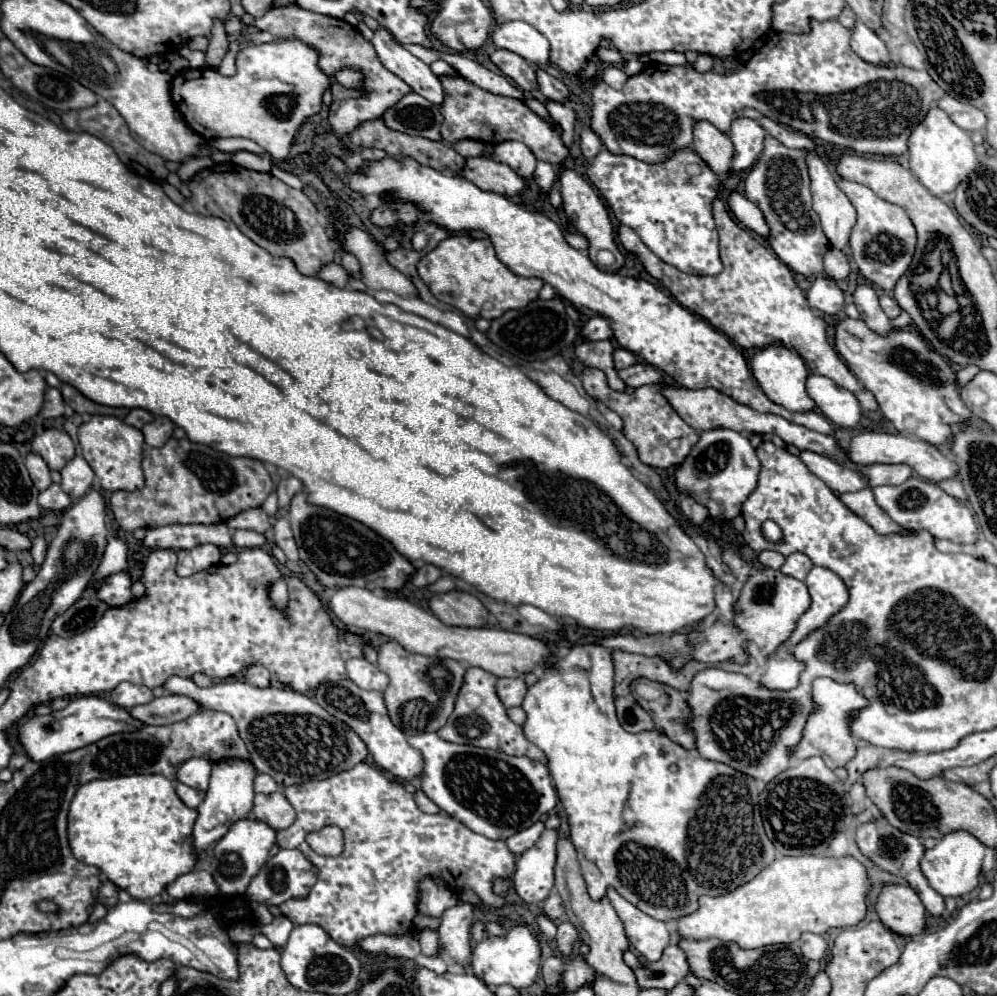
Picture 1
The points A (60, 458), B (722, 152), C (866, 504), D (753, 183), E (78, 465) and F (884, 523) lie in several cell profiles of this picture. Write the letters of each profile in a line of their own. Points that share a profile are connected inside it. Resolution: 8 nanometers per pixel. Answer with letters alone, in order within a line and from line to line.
A
B
C F
D
E

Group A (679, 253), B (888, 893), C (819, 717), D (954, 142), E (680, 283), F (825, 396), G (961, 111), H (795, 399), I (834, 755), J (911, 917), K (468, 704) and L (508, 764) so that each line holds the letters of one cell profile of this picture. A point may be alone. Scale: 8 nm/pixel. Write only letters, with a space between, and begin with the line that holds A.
A
B J
C I
D
E
F
G
H
K
L

